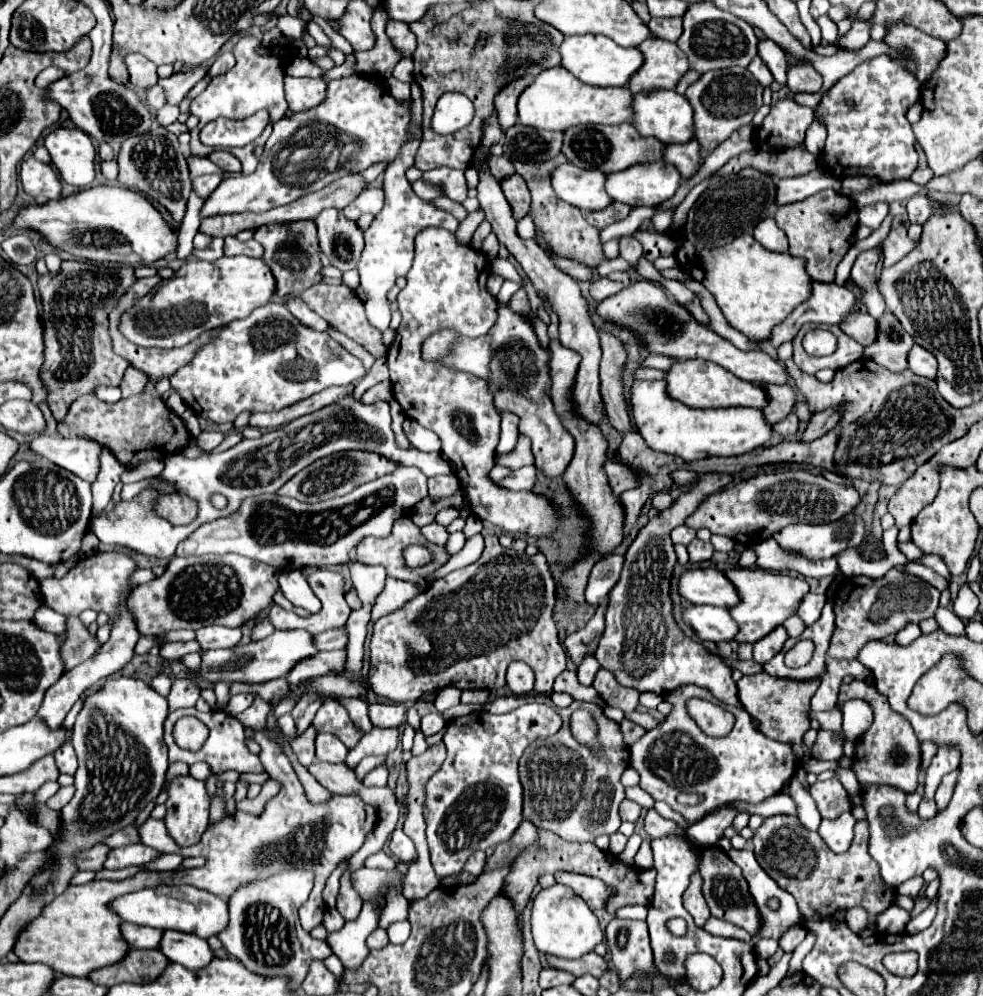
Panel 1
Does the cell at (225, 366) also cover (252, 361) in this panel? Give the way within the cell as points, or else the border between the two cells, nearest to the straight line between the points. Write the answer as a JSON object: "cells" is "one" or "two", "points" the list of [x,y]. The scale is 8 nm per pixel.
{"cells":"one","points":[[238,363]]}

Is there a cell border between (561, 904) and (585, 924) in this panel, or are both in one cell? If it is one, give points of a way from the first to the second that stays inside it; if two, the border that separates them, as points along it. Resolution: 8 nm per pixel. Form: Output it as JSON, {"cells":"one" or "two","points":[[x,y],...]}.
{"cells":"one","points":[[572,921]]}

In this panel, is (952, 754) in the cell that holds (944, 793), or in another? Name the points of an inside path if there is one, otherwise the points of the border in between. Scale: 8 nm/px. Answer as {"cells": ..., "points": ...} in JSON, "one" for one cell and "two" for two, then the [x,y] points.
{"cells":"two","points":[[935,799],[935,793],[940,787],[941,781],[948,774],[959,769]]}

